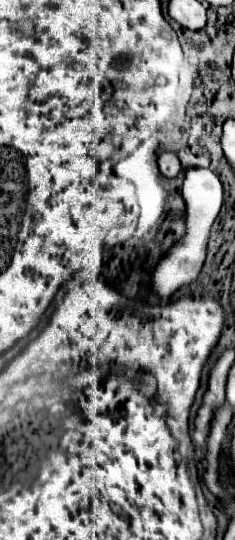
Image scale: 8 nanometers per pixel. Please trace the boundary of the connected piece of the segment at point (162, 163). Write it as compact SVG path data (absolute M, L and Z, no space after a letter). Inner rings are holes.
M161 153L159 155L159 171L165 175L165 177L177 177L181 173L181 161L175 153Z

